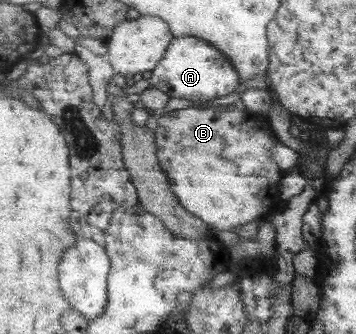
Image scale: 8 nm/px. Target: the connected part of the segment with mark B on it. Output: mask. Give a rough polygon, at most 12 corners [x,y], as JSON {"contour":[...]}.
{"contour":[[268,116],[158,118],[182,206],[218,231],[271,217],[285,176]]}

